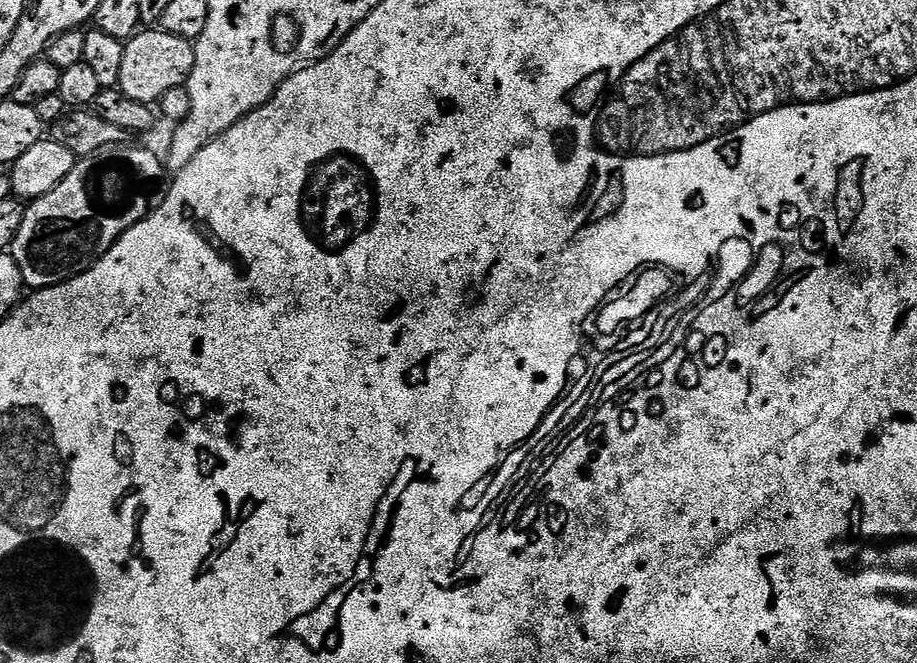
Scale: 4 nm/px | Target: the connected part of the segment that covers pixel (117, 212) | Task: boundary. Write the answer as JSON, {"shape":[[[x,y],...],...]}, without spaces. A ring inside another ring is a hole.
{"shape":[[[131,142],[112,144],[89,156],[79,157],[74,170],[70,170],[50,194],[39,196],[24,209],[22,226],[18,226],[18,234],[12,240],[10,254],[18,262],[18,270],[22,270],[25,285],[32,290],[52,288],[93,268],[118,243],[122,234],[126,234],[126,230],[143,220],[163,200],[166,191],[164,176],[165,161],[161,157],[159,160],[148,148],[135,148]]]}

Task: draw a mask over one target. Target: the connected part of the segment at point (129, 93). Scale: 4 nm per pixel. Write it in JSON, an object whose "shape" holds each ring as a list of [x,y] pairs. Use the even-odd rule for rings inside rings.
{"shape":[[[141,30],[125,43],[118,87],[126,94],[126,98],[134,98],[134,102],[155,105],[162,98],[162,94],[166,94],[166,90],[187,85],[195,57],[193,41],[159,30]]]}

